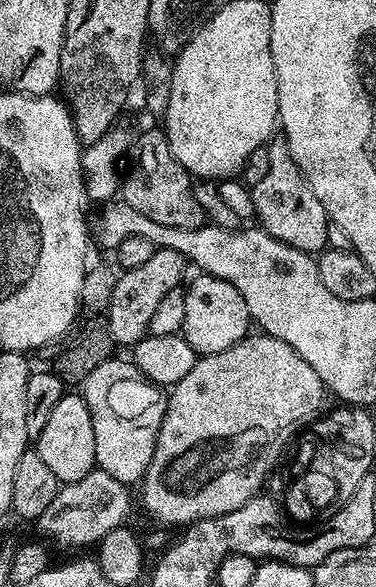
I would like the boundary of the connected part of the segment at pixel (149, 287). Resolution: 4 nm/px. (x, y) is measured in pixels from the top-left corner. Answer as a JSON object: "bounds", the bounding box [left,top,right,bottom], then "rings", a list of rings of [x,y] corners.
{"bounds":[107,248,187,346],"rings":[[[159,248],[155,254],[151,254],[147,262],[143,262],[143,266],[124,269],[118,275],[115,294],[111,294],[111,306],[107,313],[109,333],[113,335],[114,345],[132,346],[145,337],[159,302],[163,302],[170,290],[182,283],[181,275],[185,268],[187,269],[185,257],[177,254],[175,250]]]}

